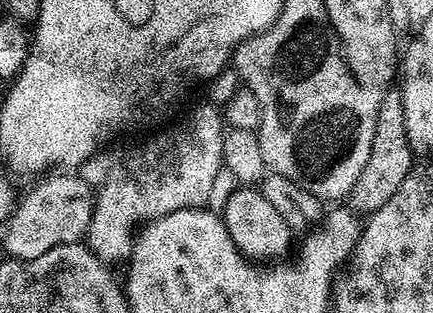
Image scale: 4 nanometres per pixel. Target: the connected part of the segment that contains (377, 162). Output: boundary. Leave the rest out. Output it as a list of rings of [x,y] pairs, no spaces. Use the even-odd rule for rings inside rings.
[[[398,89],[387,91],[384,101],[380,101],[380,113],[376,117],[376,133],[372,137],[372,153],[368,153],[368,162],[350,190],[348,203],[359,216],[368,217],[380,205],[385,205],[404,185],[404,177],[408,177],[410,168],[415,166],[416,155],[410,146],[408,129],[404,125],[404,101]],[[351,203],[351,204],[350,204]]]

